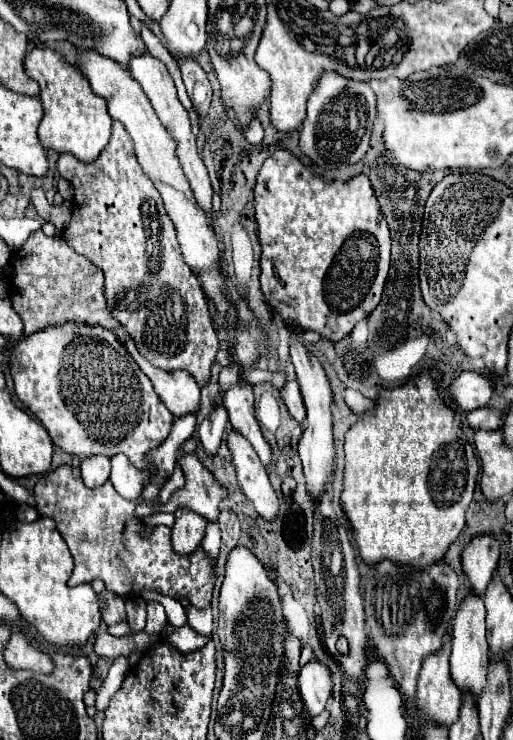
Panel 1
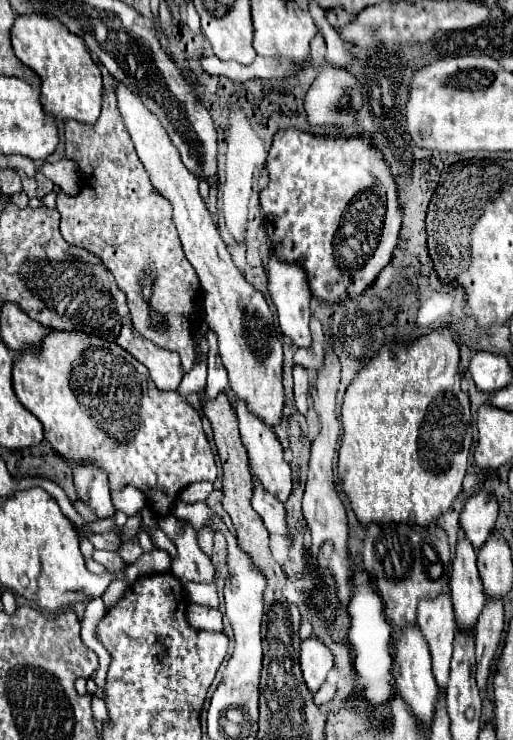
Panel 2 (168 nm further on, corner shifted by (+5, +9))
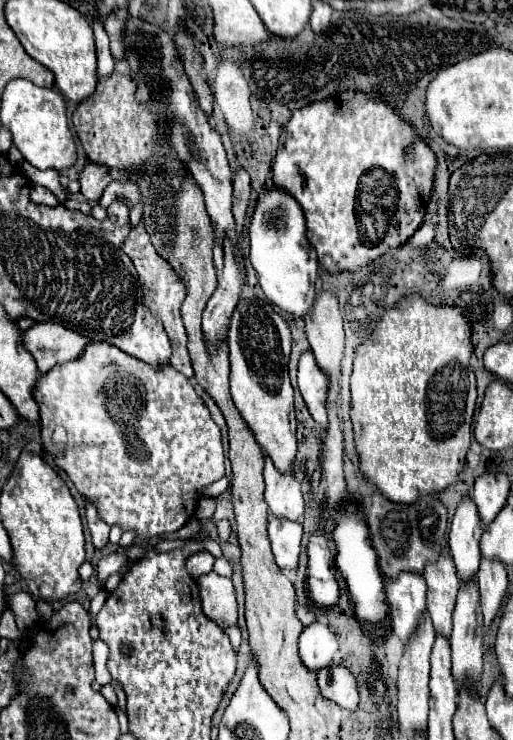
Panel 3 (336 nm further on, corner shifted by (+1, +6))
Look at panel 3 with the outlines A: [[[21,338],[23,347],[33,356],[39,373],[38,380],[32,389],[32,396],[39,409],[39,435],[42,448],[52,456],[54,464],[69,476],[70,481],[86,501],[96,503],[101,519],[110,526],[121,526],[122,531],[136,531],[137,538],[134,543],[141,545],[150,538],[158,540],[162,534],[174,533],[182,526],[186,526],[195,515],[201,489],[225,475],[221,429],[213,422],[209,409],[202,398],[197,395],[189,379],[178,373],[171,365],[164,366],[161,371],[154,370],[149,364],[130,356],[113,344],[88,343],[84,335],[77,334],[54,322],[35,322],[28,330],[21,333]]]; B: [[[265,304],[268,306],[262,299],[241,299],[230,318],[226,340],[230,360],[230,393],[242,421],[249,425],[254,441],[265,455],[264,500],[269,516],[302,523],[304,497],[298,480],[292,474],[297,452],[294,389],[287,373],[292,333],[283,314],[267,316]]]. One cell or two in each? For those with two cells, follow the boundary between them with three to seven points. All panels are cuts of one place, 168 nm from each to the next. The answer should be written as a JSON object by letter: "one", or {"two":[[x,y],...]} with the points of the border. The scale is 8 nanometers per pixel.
{"A":{"two":[[87,342],[79,356],[57,364],[47,372],[39,374]]},"B":{"two":[[265,457],[267,456],[280,471],[291,471]]}}

